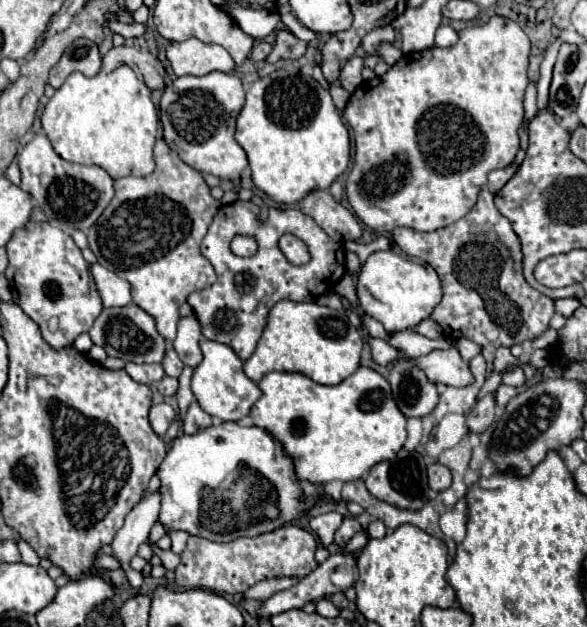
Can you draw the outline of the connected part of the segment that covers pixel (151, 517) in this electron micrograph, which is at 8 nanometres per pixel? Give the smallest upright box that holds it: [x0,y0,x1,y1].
[110,491,160,589]

